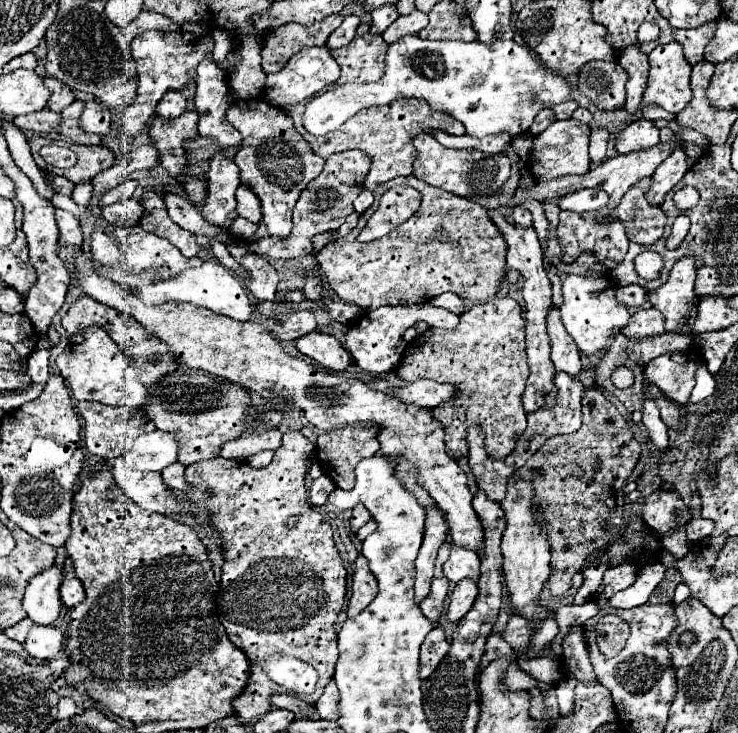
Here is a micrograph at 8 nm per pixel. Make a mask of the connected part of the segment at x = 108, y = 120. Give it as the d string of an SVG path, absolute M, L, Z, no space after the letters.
M86 101L86 109L80 115L80 125L84 131L96 133L96 135L110 135L110 125L112 125L112 111L106 109L98 101Z

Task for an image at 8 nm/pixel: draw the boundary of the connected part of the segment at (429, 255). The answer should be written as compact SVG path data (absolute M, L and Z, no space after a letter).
M412 175L396 177L376 188L372 207L359 217L356 227L365 227L383 193L393 185L404 184L418 189L422 195L420 209L406 223L370 243L360 243L356 237L346 239L345 236L328 243L314 255L334 293L344 303L354 303L366 311L378 309L380 305L426 303L446 291L468 297L470 301L488 301L494 297L504 281L506 241L482 205L436 189Z

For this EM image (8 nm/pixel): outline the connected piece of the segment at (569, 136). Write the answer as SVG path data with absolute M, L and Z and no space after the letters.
M574 119L568 121L554 121L544 133L534 139L534 151L530 153L528 163L536 165L538 173L532 173L536 181L556 179L568 173L584 173L590 169L590 155L588 155L588 141L590 141L590 127L586 123L578 123Z

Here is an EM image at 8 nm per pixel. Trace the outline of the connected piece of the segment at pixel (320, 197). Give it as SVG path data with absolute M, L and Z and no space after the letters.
M342 151L342 153L334 153L326 159L324 171L312 179L306 189L300 193L300 199L294 205L294 229L292 233L282 241L278 237L264 237L256 243L250 243L250 251L258 253L258 255L270 255L274 259L296 259L296 257L304 257L304 255L312 255L312 237L318 233L328 233L338 229L344 219L354 211L352 203L354 199L362 193L362 185L364 179L370 171L370 155L366 155L364 151Z

